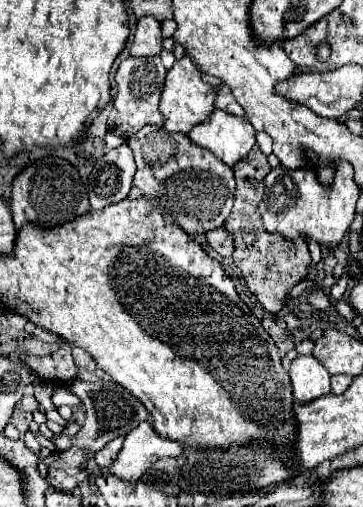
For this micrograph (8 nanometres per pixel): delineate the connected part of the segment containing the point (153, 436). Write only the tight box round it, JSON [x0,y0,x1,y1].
[106,422,182,482]

